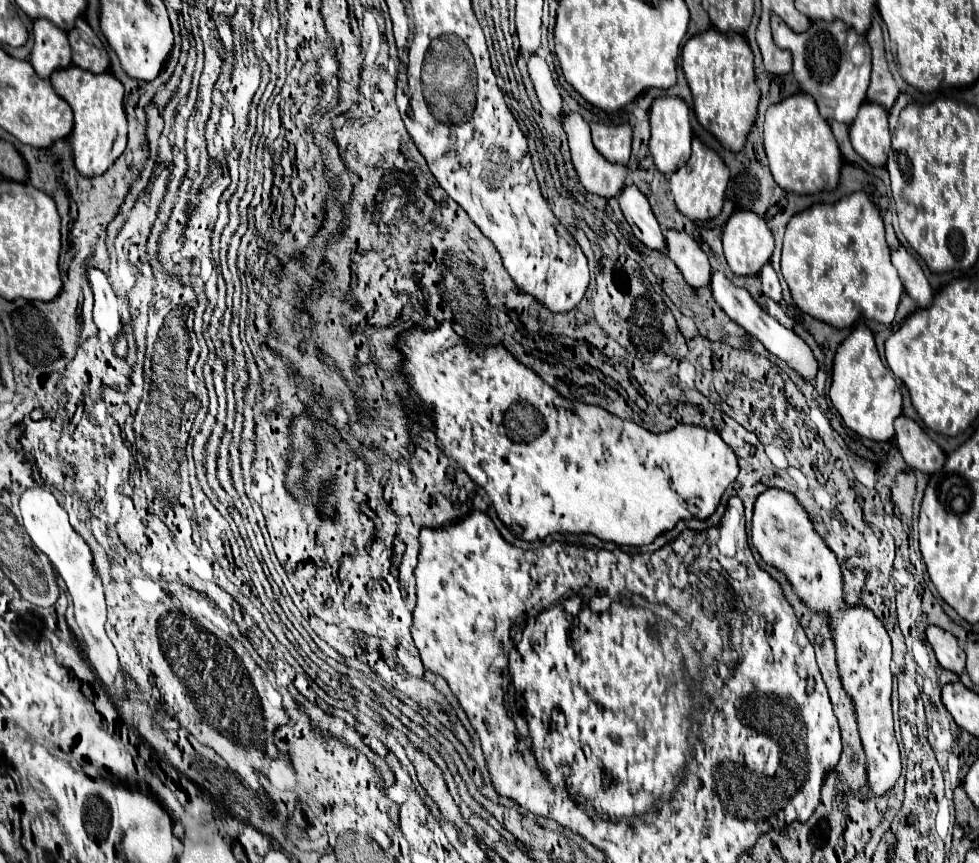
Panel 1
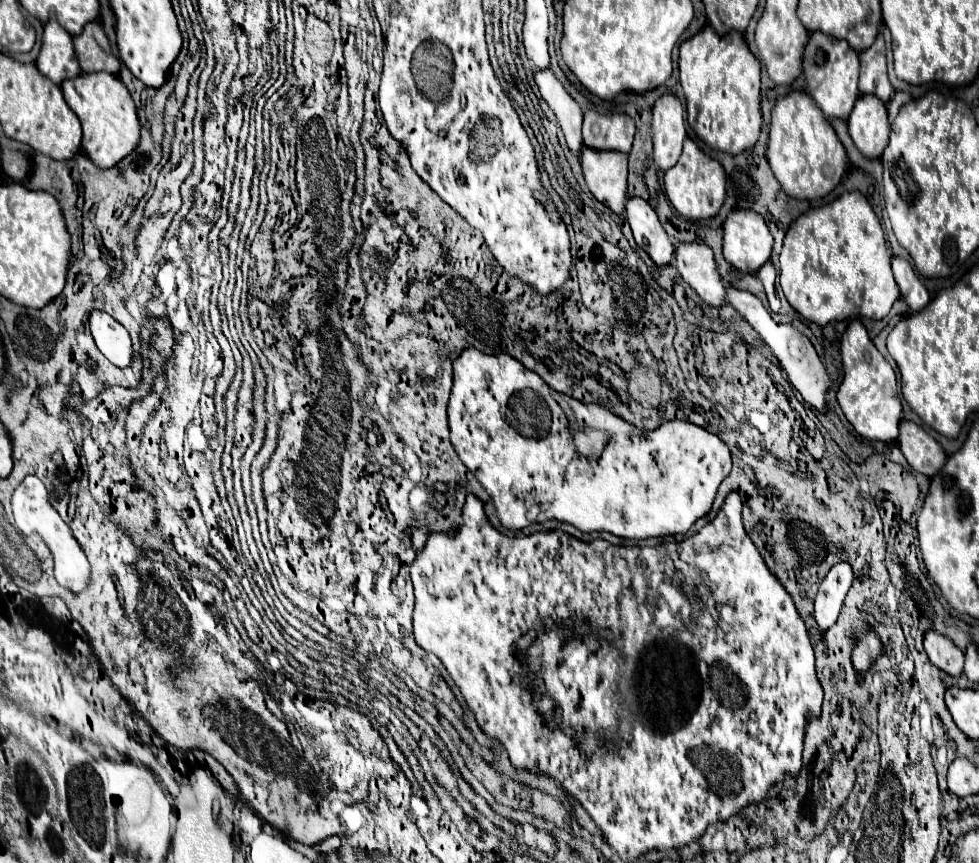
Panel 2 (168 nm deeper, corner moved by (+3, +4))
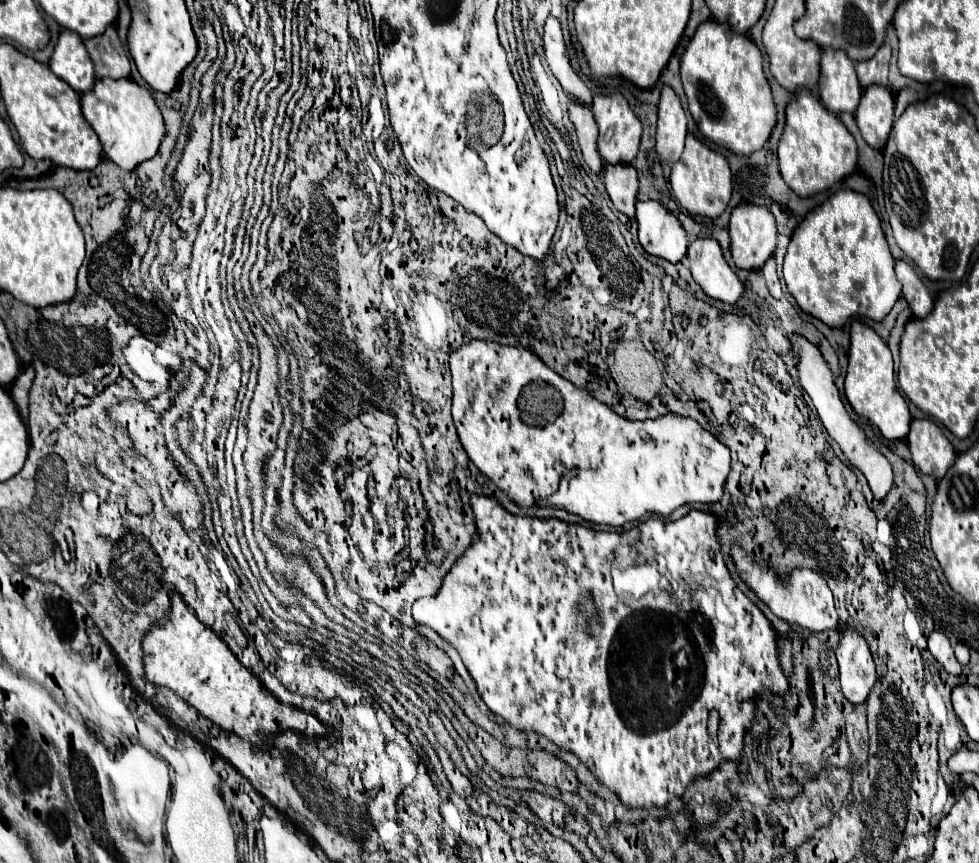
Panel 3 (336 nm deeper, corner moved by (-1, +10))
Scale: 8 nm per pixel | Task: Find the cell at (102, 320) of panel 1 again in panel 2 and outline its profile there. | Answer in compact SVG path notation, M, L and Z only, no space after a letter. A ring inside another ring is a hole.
M103 309L91 311L89 325L91 325L91 333L99 351L113 365L127 369L131 365L131 337L127 329Z

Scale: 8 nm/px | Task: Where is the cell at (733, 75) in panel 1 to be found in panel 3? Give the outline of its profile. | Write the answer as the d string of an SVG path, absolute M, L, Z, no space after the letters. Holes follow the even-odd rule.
M701 23L683 53L681 79L689 111L709 141L737 155L751 155L767 143L777 123L777 109L763 73L761 51L747 35L731 31L725 23Z

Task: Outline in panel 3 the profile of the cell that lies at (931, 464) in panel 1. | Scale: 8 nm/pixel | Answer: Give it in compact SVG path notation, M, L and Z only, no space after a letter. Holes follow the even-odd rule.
M915 419L911 423L907 445L911 449L913 463L925 475L933 475L935 479L943 479L957 457L941 427L929 419Z

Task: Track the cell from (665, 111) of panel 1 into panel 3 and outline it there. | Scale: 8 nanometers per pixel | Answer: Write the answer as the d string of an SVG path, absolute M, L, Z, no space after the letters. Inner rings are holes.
M663 87L659 101L657 121L657 153L661 159L675 163L683 153L683 141L687 135L687 117L679 97L671 87Z

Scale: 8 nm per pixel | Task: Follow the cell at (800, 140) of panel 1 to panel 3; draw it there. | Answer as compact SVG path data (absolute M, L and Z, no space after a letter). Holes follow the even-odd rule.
M803 89L787 105L785 131L779 141L779 171L783 181L799 197L811 197L851 175L857 167L857 143L845 125L811 91Z

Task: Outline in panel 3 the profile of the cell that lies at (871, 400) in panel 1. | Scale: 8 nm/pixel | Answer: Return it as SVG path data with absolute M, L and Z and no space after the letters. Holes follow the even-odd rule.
M855 321L851 325L851 347L849 347L849 371L845 379L845 395L855 413L867 417L887 439L905 439L911 425L911 413L897 391L893 359L887 343L867 325Z

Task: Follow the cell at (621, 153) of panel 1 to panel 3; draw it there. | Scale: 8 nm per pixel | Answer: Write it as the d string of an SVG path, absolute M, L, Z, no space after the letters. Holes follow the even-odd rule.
M611 93L611 95L595 95L591 111L595 115L595 121L599 125L599 151L601 157L605 159L605 163L611 165L619 165L619 163L627 163L633 165L637 151L639 151L639 143L641 143L641 121L633 115L629 103L625 101L625 97L621 93ZM613 129L613 135L607 139L607 131Z

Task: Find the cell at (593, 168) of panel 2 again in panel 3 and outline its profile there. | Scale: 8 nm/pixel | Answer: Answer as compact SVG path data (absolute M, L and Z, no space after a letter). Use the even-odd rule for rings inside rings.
M605 165L605 187L617 211L625 213L629 219L635 219L637 203L637 171L633 165Z

